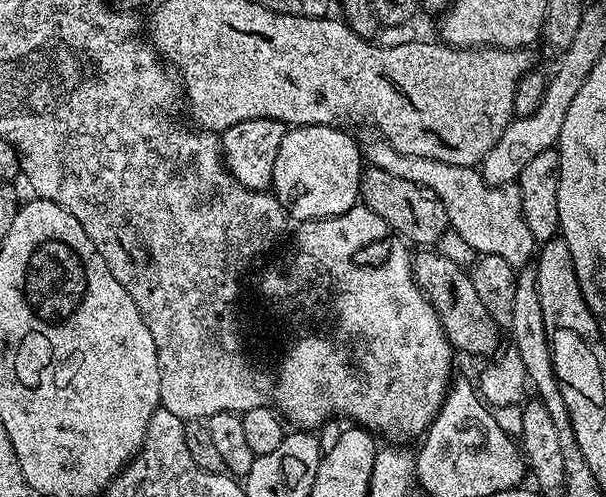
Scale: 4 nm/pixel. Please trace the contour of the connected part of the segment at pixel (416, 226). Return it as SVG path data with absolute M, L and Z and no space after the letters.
M367 167L364 168L359 184L359 195L362 204L366 205L369 211L385 219L392 234L398 235L404 242L412 241L413 244L419 245L415 247L438 246L443 234L448 232L447 212L441 199L433 191L417 183L409 183L409 179L400 179L397 175L389 175L389 171Z

